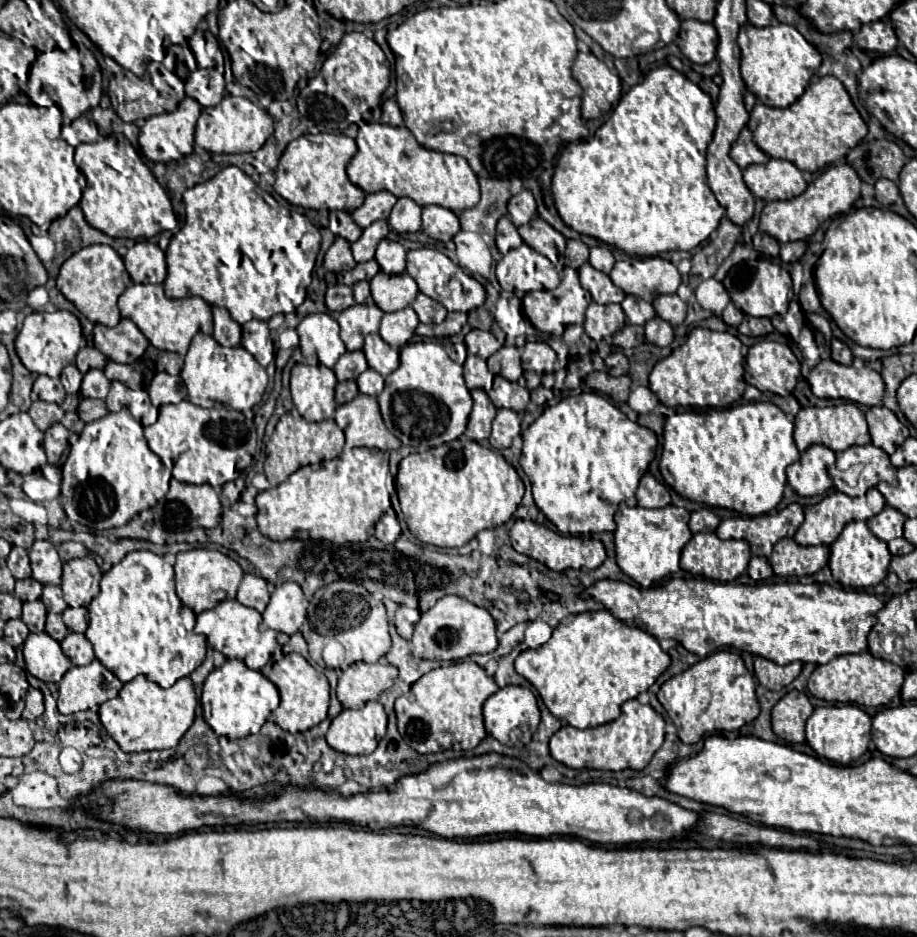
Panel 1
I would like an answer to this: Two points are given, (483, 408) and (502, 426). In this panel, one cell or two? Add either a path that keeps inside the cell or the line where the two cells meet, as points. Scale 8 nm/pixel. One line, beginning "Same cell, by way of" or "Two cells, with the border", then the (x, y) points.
Two cells, with the border (488, 444), (488, 438), (491, 434), (491, 425), (494, 421), (494, 418), (496, 417), (497, 409)

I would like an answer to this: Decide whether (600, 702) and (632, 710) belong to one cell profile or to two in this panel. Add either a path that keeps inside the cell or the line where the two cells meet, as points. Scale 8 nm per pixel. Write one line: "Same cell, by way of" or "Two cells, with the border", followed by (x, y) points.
Two cells, with the border (564, 724), (579, 729), (602, 726), (602, 724), (612, 722), (612, 720), (616, 720), (620, 716), (621, 707), (624, 702), (636, 699)

